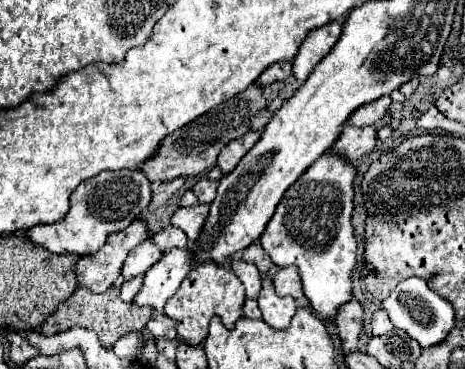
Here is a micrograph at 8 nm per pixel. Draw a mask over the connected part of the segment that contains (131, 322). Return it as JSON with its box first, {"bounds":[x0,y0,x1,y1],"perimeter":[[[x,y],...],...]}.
{"bounds":[42,288,152,348],"perimeter":[[[78,288],[64,304],[58,306],[58,310],[46,318],[46,322],[42,324],[42,334],[44,336],[52,336],[52,334],[58,334],[58,332],[64,332],[72,326],[80,326],[80,328],[88,328],[88,330],[94,330],[96,336],[100,338],[100,344],[104,348],[112,348],[114,342],[118,342],[124,334],[128,332],[140,332],[146,328],[146,322],[152,314],[152,308],[144,306],[136,306],[134,302],[122,302],[120,300],[120,290],[118,288],[110,288],[102,294],[94,294],[90,290],[84,290],[84,288]]]}

